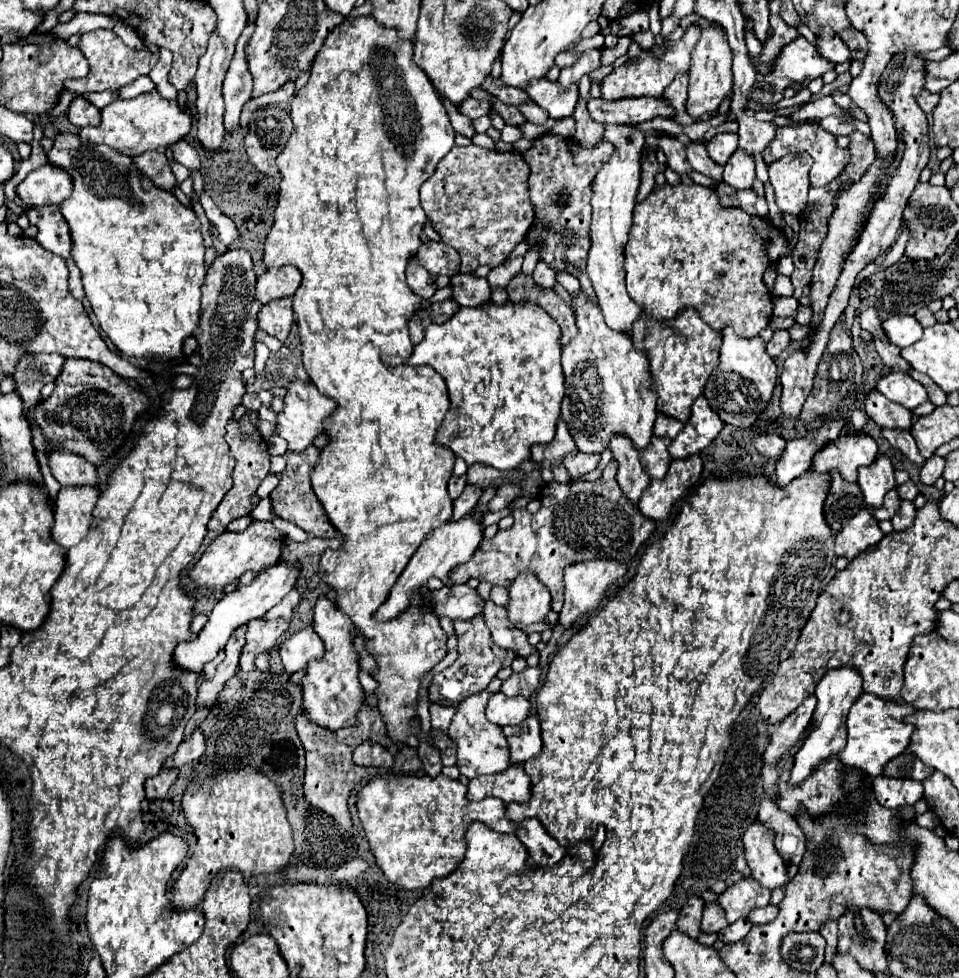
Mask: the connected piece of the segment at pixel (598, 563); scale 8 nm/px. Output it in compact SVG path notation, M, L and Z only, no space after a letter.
M594 558L594 560L584 560L584 562L576 562L572 566L566 568L564 572L564 608L560 612L560 622L564 628L570 628L574 624L574 620L582 614L590 614L594 612L602 598L606 596L606 590L610 584L616 584L618 578L622 578L626 574L626 564L618 562L618 560L604 560L604 558Z

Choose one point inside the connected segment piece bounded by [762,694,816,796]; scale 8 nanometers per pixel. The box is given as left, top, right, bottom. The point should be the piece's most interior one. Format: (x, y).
(790, 729)

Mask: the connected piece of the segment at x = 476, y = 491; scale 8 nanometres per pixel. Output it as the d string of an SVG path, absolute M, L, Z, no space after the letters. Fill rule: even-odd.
M466 484L464 492L454 500L454 512L452 512L452 518L450 520L458 520L464 514L468 514L468 510L472 510L478 504L478 498L480 496L482 496L482 488L472 486L472 484Z

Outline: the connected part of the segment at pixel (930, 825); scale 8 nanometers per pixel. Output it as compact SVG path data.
M931 810L926 811L924 814L917 816L915 819L916 824L920 827L934 830L940 825L940 820L937 815Z

